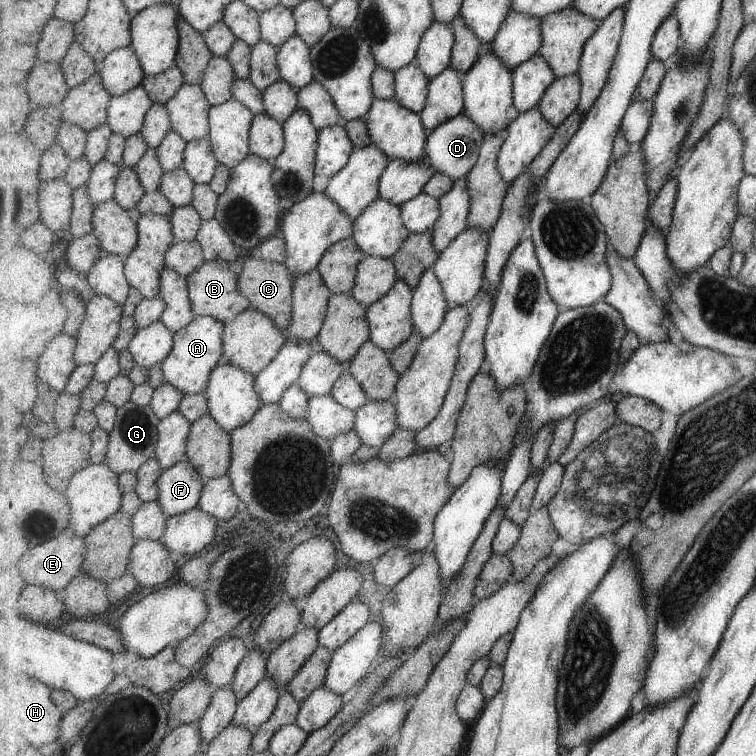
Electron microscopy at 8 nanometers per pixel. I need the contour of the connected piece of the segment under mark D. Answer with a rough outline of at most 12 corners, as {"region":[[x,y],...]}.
{"region":[[461,114],[428,136],[427,163],[468,177],[484,131]]}

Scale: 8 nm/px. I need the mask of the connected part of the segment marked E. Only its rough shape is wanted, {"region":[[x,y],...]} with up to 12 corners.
{"region":[[73,530],[31,548],[26,585],[57,594],[83,573],[88,554]]}

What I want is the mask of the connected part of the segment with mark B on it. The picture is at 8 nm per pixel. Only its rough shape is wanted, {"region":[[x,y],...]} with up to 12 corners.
{"region":[[207,261],[188,277],[196,317],[225,323],[252,309],[231,264]]}

